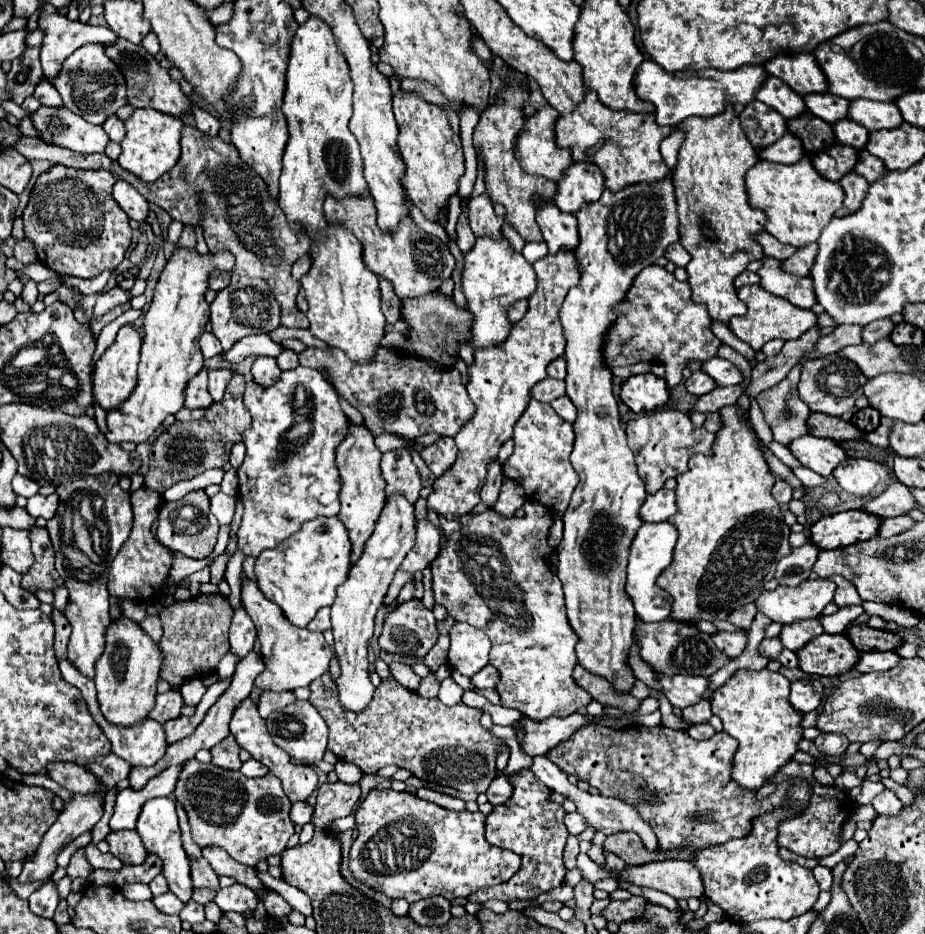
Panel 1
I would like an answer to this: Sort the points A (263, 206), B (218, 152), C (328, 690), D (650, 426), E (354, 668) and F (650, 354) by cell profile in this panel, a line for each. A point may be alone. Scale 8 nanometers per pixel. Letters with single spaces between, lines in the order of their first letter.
A B
C
D
E
F

